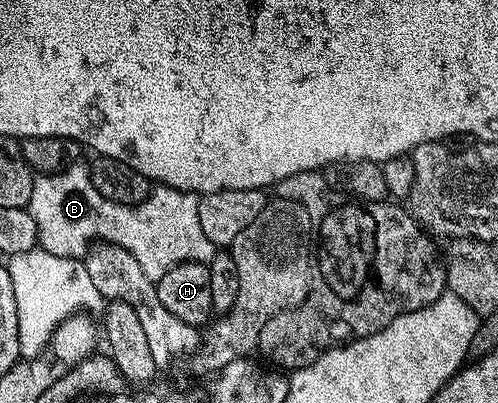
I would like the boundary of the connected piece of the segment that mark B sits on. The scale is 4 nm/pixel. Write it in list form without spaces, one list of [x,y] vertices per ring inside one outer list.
[[[77,162],[61,172],[37,175],[36,181],[34,182],[32,197],[30,198],[27,209],[32,213],[32,217],[36,223],[36,238],[39,247],[43,249],[43,251],[78,260],[88,255],[88,250],[93,247],[95,240],[107,242],[109,244],[117,244],[118,246],[122,246],[130,254],[134,254],[134,258],[138,258],[138,266],[142,266],[142,270],[146,270],[146,278],[155,281],[161,280],[174,266],[184,264],[188,260],[197,261],[199,264],[208,264],[216,256],[218,251],[217,246],[208,240],[200,225],[199,195],[195,192],[180,192],[176,188],[173,188],[171,192],[160,192],[160,196],[156,196],[156,220],[148,220],[148,212],[120,212],[120,208],[112,208],[112,205],[114,205],[114,201],[102,198],[102,194],[98,194],[98,190],[94,190],[94,182],[92,181],[92,173],[89,165],[87,163],[84,164],[84,162]]]

